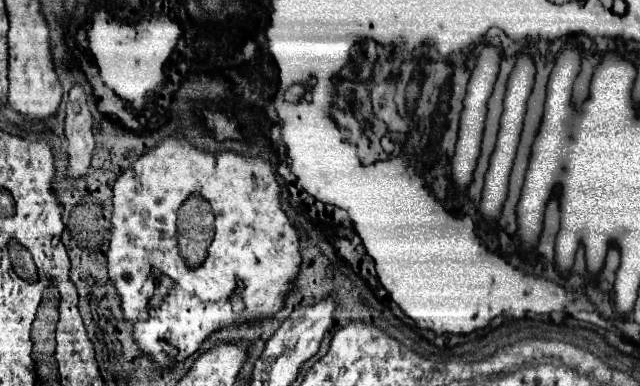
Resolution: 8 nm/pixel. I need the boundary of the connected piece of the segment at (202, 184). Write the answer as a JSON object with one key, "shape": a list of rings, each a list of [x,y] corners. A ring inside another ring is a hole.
{"shape":[[[172,134],[164,138],[158,146],[144,152],[132,164],[132,168],[116,180],[112,206],[114,228],[106,254],[108,276],[122,298],[122,310],[126,318],[134,322],[134,340],[138,342],[140,350],[152,356],[162,368],[166,368],[166,362],[164,352],[158,352],[160,342],[166,340],[176,350],[176,360],[184,360],[194,354],[200,348],[200,342],[206,340],[214,330],[238,322],[238,316],[230,304],[232,294],[238,294],[244,302],[242,320],[264,318],[284,306],[284,296],[292,288],[292,282],[298,274],[300,242],[294,226],[282,210],[280,186],[268,160],[262,160],[258,156],[246,158],[234,150],[208,152],[194,146],[188,138]],[[192,192],[206,196],[206,200],[212,204],[212,212],[216,218],[216,236],[208,248],[208,256],[194,268],[184,264],[176,238],[176,212]],[[152,268],[170,276],[176,282],[176,288],[170,290],[160,308],[154,308],[150,312],[148,306],[156,290],[156,278],[152,276]]]}

